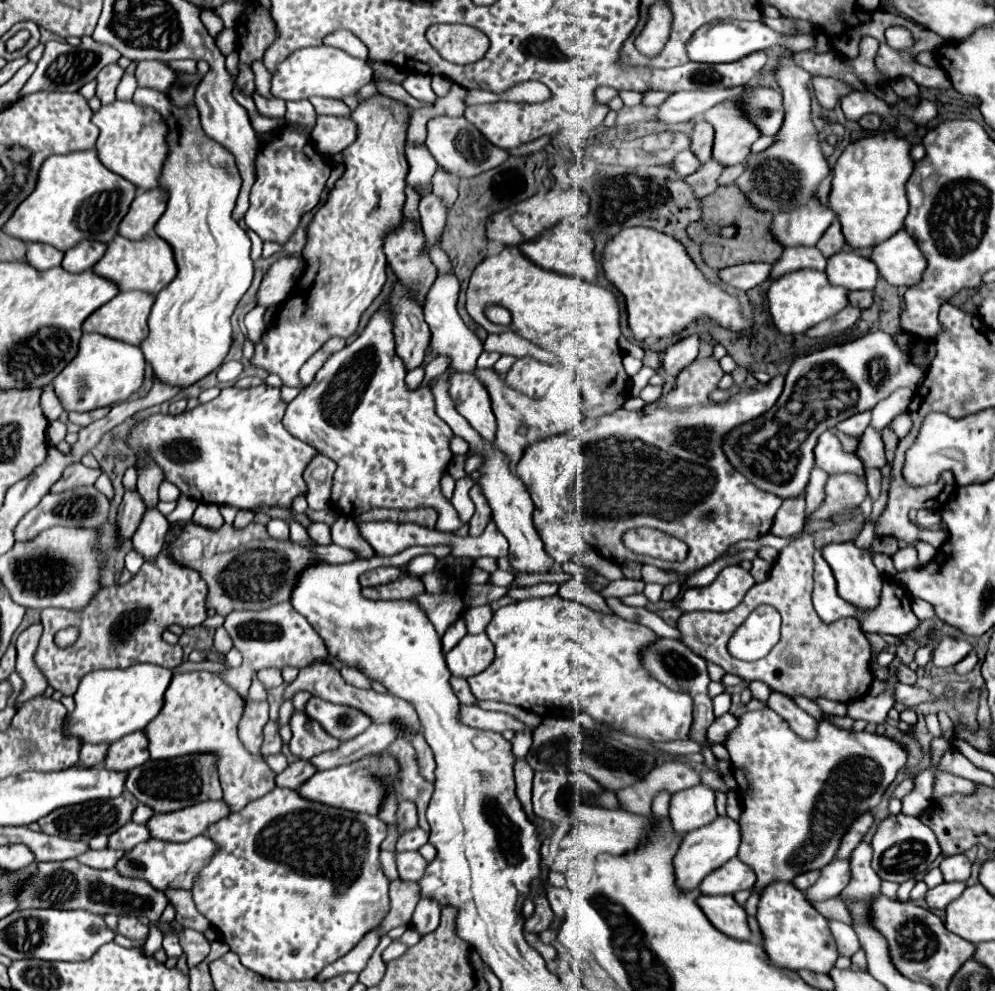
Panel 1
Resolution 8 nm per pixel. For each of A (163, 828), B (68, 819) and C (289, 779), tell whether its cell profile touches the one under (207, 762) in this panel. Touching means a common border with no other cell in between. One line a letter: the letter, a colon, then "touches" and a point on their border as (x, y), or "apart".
A: touches (198, 803)
B: touches (132, 794)
C: apart

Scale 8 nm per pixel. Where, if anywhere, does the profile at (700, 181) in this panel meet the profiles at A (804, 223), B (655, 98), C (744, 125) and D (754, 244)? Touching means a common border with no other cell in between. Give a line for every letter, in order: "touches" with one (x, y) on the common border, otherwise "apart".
A: apart
B: apart
C: touches (717, 162)
D: touches (709, 193)

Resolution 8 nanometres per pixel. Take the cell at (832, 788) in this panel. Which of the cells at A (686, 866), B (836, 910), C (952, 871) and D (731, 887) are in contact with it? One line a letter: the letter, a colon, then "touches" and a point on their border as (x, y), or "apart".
A: touches (740, 838)
B: apart
C: apart
D: touches (750, 867)

